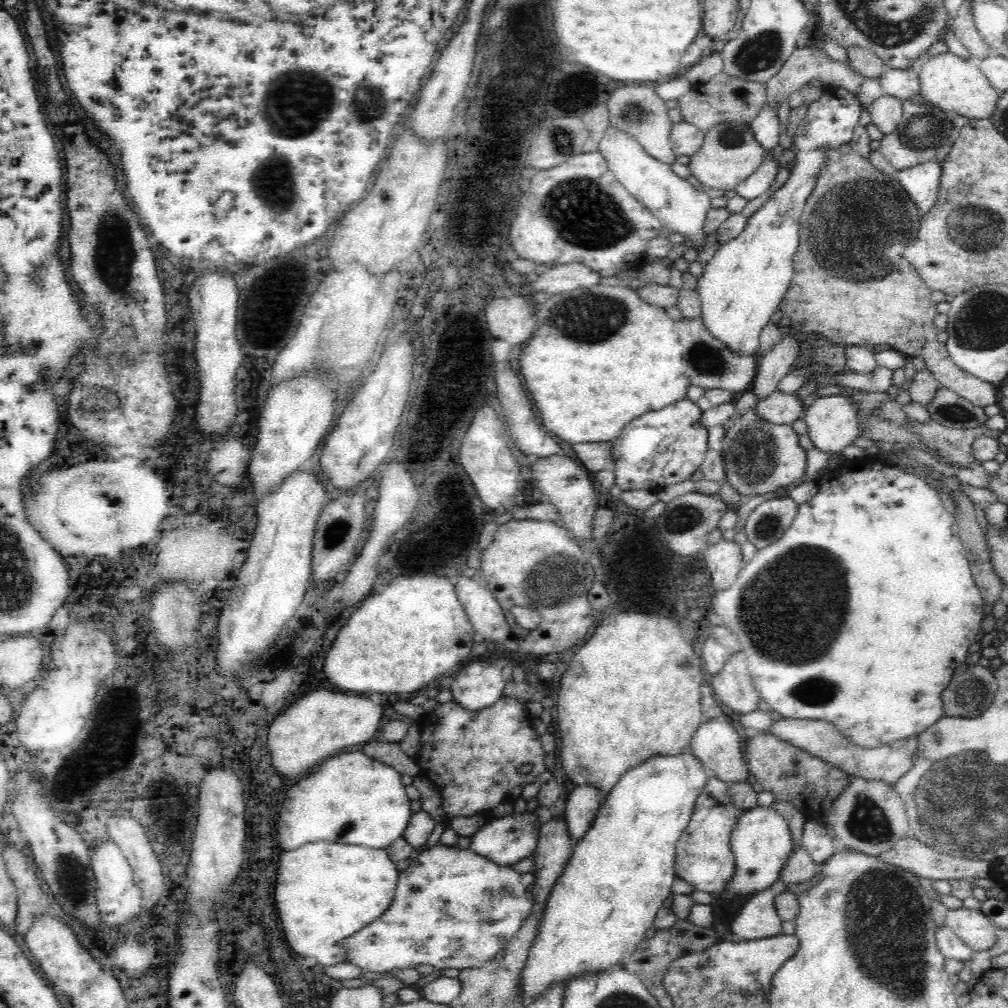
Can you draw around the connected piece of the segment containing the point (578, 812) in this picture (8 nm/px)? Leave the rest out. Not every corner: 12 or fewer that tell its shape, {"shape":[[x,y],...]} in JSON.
{"shape":[[576,784],[563,814],[576,844],[591,828],[604,796]]}

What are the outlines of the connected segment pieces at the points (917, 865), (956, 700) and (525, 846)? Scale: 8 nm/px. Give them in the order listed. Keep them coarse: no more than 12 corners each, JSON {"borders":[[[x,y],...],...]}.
{"borders":[[[904,836],[879,858],[918,878],[992,877],[993,862],[952,857]],[[970,665],[942,691],[944,714],[976,718],[992,704],[991,668]],[[538,815],[495,817],[470,849],[501,866],[532,860]]]}

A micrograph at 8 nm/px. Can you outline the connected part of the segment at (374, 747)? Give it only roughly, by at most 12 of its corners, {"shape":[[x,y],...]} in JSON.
{"shape":[[372,739],[364,754],[402,774],[421,776],[414,757],[399,742]]}

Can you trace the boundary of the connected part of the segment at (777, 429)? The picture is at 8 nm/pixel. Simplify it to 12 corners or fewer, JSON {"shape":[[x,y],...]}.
{"shape":[[756,408],[723,436],[728,483],[744,498],[805,475],[791,425]]}

